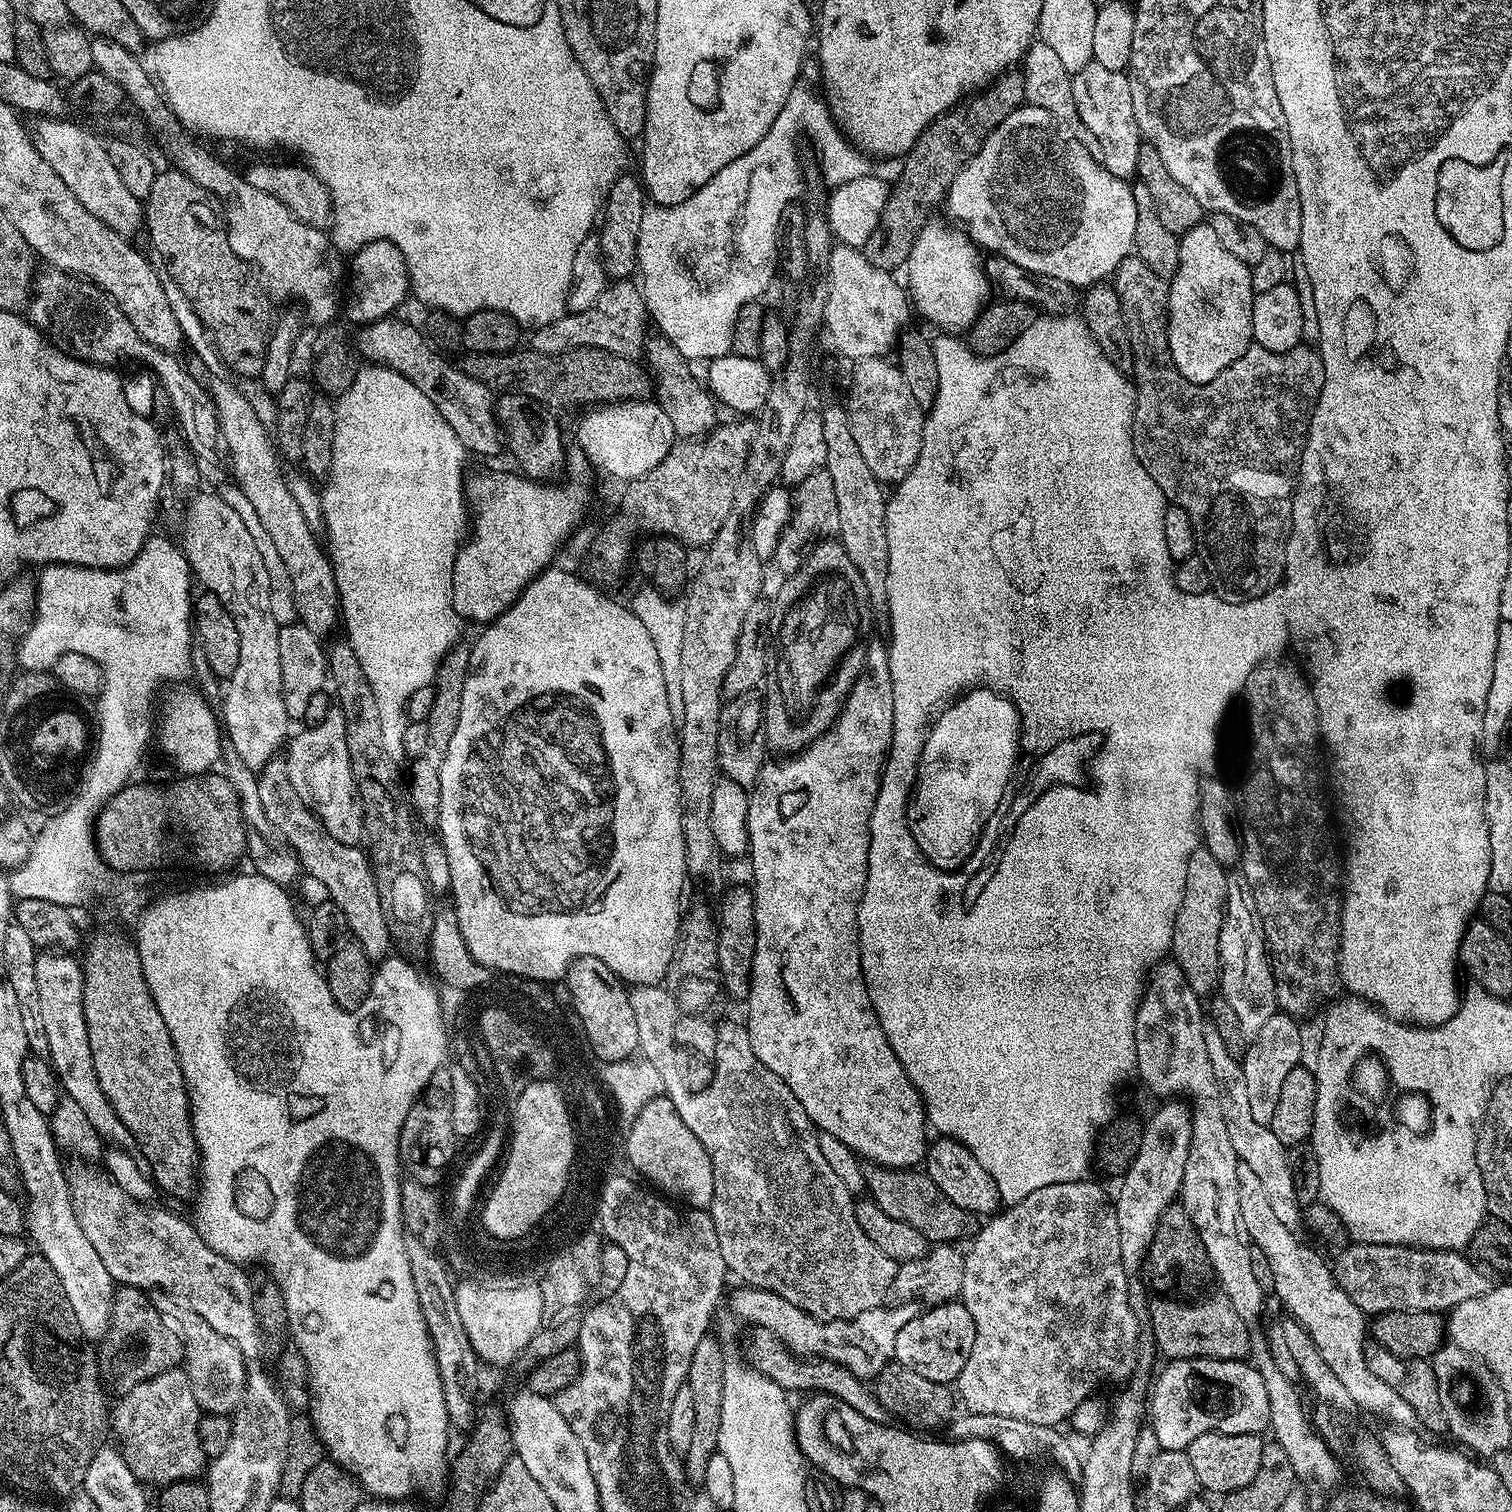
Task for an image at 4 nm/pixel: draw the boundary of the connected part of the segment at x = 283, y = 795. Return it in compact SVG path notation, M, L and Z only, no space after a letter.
M283 759L271 760L265 768L259 769L258 798L262 801L262 810L266 810L266 818L270 818L270 826L282 834L282 838L300 859L301 869L307 875L318 878L329 890L329 900L335 902L338 910L342 910L351 939L360 943L369 960L383 961L389 955L388 947L393 947L394 941L386 926L386 914L378 898L378 886L365 849L354 844L343 844L330 835L330 830L322 826L306 802L298 798L298 790L294 790L290 782Z

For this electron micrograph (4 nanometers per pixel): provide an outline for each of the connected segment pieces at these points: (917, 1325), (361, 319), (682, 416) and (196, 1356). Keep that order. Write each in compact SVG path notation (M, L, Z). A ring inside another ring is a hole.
M940 1302L929 1308L932 1308L929 1312L921 1311L898 1330L894 1360L922 1374L922 1378L930 1378L930 1382L951 1385L962 1374L966 1358L974 1350L974 1318L970 1318L970 1310L966 1310L963 1302Z
M375 240L364 244L357 252L351 253L352 281L348 284L348 320L355 326L372 324L375 320L385 320L393 315L392 312L404 299L409 299L410 285L408 283L408 267L402 258L402 250L396 244L385 240Z
M653 334L645 339L642 360L651 373L655 403L666 410L666 418L670 418L670 426L674 426L677 437L700 438L716 427L717 401L701 381L700 384L696 381L692 373L693 365L685 356L678 354L678 350L665 336Z
M179 1302L163 1305L162 1315L183 1339L182 1367L190 1378L190 1390L194 1390L194 1398L201 1413L231 1417L243 1401L244 1383L248 1381L249 1369L244 1368L244 1353L238 1350L234 1342L230 1342L230 1338L222 1338L218 1330L210 1330L210 1326L206 1326L206 1322L198 1318L198 1314L194 1314Z

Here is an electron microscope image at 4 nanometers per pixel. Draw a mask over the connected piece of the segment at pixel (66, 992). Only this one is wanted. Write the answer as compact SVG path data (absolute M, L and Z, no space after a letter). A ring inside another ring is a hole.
M44 950L36 958L40 1026L44 1029L48 1043L46 1056L56 1077L60 1079L61 1089L67 1096L74 1098L74 1102L78 1102L82 1114L86 1114L96 1133L109 1145L131 1149L130 1130L126 1130L126 1126L122 1126L122 1118L114 1114L114 1106L110 1106L106 1094L102 1094L102 1086L98 1086L98 1074L94 1074L94 1058L90 1058L90 1038L84 1013L84 969L81 961L74 957L56 950Z

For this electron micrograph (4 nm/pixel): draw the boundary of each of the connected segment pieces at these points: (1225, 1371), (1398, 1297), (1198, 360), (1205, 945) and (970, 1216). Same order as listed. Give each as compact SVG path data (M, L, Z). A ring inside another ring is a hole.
M1174 1360L1163 1366L1152 1388L1152 1404L1150 1400L1150 1427L1158 1434L1163 1451L1183 1452L1194 1438L1202 1438L1202 1434L1221 1432L1255 1436L1269 1427L1270 1398L1266 1394L1266 1382L1262 1382L1260 1369L1251 1363L1244 1360Z
M1355 1241L1345 1245L1337 1256L1332 1264L1335 1280L1366 1316L1388 1312L1448 1312L1470 1298L1480 1297L1492 1287L1488 1274L1457 1249L1410 1248L1403 1244Z
M1202 222L1191 228L1186 235L1180 237L1178 270L1172 275L1168 286L1168 345L1174 366L1178 370L1178 374L1182 374L1182 378L1186 378L1192 384L1205 384L1214 378L1218 378L1218 374L1222 374L1222 370L1226 370L1226 366L1238 362L1238 358L1242 358L1242 354L1246 354L1246 350L1251 348L1254 343L1251 326L1253 297L1252 274L1249 265L1238 262L1238 258L1234 258L1234 254L1230 254L1230 250L1226 250L1226 246L1222 246L1222 242L1214 234L1211 223Z
M1197 847L1186 866L1186 890L1174 922L1171 955L1182 974L1186 974L1186 982L1190 982L1201 998L1211 997L1220 987L1220 935L1230 879L1229 873L1224 872L1227 872L1225 865L1220 864L1208 848Z
M865 1163L862 1168L867 1195L890 1218L914 1226L933 1245L955 1245L959 1241L971 1240L980 1231L982 1224L975 1212L962 1210L962 1206L950 1202L938 1186L928 1177L927 1171L907 1168L883 1168L880 1164Z

